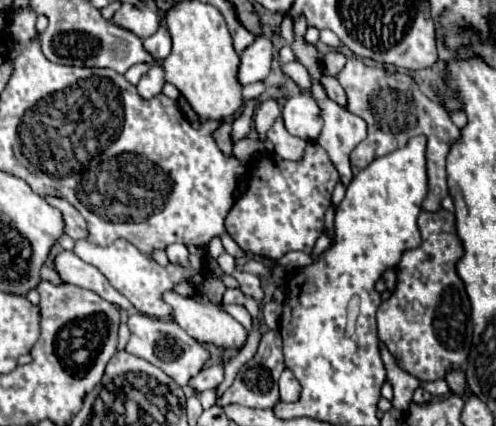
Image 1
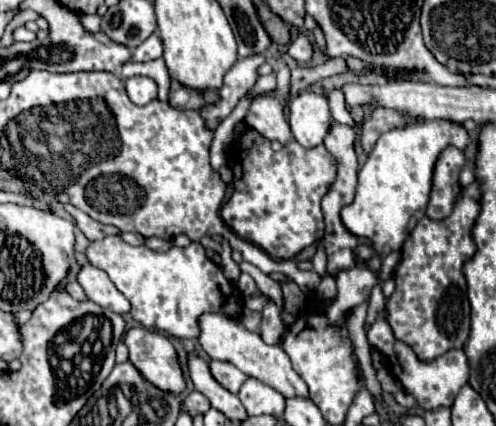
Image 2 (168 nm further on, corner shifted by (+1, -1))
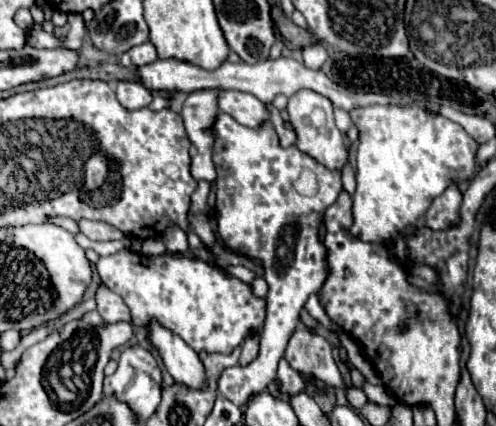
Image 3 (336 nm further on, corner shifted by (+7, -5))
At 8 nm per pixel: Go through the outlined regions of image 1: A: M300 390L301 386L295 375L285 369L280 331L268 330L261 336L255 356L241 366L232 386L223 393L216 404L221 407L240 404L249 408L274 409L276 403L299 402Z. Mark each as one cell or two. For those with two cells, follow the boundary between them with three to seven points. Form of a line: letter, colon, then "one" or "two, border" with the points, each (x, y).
A: two, border (286, 369), (278, 377), (277, 381), (280, 402)

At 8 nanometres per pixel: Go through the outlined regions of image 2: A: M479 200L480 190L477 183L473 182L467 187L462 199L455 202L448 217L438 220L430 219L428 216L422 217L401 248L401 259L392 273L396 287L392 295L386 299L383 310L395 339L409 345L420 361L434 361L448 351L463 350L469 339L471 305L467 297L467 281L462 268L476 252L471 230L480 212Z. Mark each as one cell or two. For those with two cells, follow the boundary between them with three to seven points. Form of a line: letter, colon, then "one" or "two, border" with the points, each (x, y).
A: one

